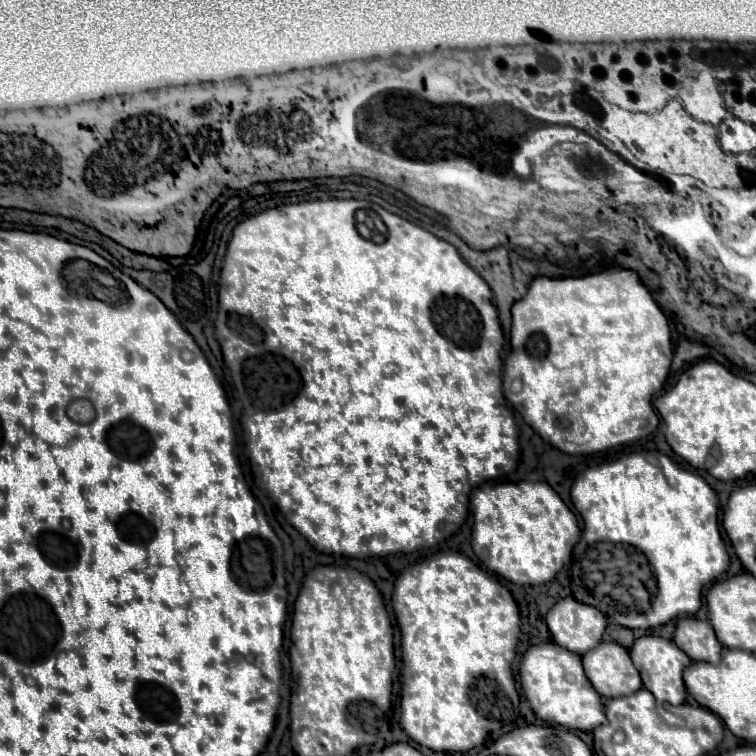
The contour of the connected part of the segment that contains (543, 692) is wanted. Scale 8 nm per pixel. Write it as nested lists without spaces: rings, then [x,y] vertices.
[[[554,642],[532,646],[520,662],[520,684],[538,718],[548,724],[558,724],[568,730],[590,732],[600,724],[606,724],[604,706],[600,694],[586,680],[580,656],[558,648]]]

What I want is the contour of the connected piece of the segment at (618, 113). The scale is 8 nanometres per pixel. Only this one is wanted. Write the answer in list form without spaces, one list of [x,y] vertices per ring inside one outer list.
[[[606,100],[606,108],[602,108],[602,120],[598,120],[598,124],[634,154],[644,154],[644,162],[654,168],[670,174],[688,174],[710,188],[746,188],[746,184],[742,184],[742,172],[738,172],[738,160],[734,160],[732,154],[722,152],[718,146],[716,128],[690,118],[678,100],[670,100],[662,112],[654,114],[634,114]]]

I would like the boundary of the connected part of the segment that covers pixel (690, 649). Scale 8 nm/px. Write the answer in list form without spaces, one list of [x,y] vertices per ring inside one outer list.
[[[684,618],[678,622],[674,644],[678,644],[678,648],[682,648],[694,662],[706,660],[710,664],[718,664],[722,658],[722,644],[714,636],[714,630],[708,622],[696,618]]]

